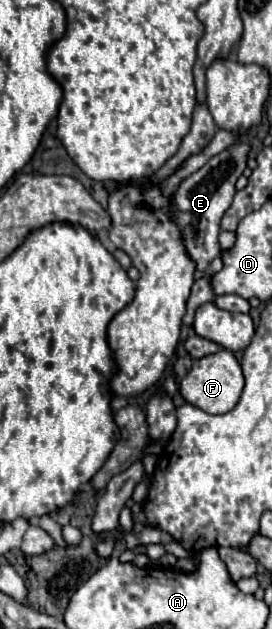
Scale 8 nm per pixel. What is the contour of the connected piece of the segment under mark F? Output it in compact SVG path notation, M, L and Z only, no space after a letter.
M219 349L213 355L197 359L191 371L179 383L179 391L191 405L203 409L205 413L227 413L233 409L243 393L243 373L239 361L233 357L231 351Z

